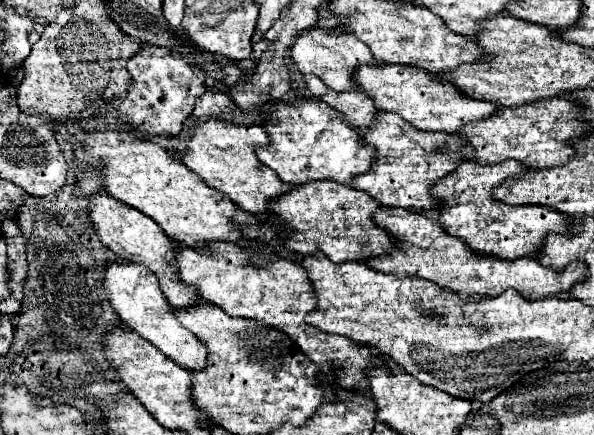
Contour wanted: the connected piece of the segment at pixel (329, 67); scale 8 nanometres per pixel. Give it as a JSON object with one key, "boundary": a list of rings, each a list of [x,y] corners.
{"boundary":[[[310,29],[302,35],[298,35],[294,47],[290,49],[290,55],[304,75],[312,73],[312,75],[320,77],[334,91],[354,89],[356,87],[354,75],[360,65],[378,65],[378,61],[370,53],[370,49],[360,39],[356,39],[352,33],[342,33],[340,29],[334,29],[334,31]]]}

